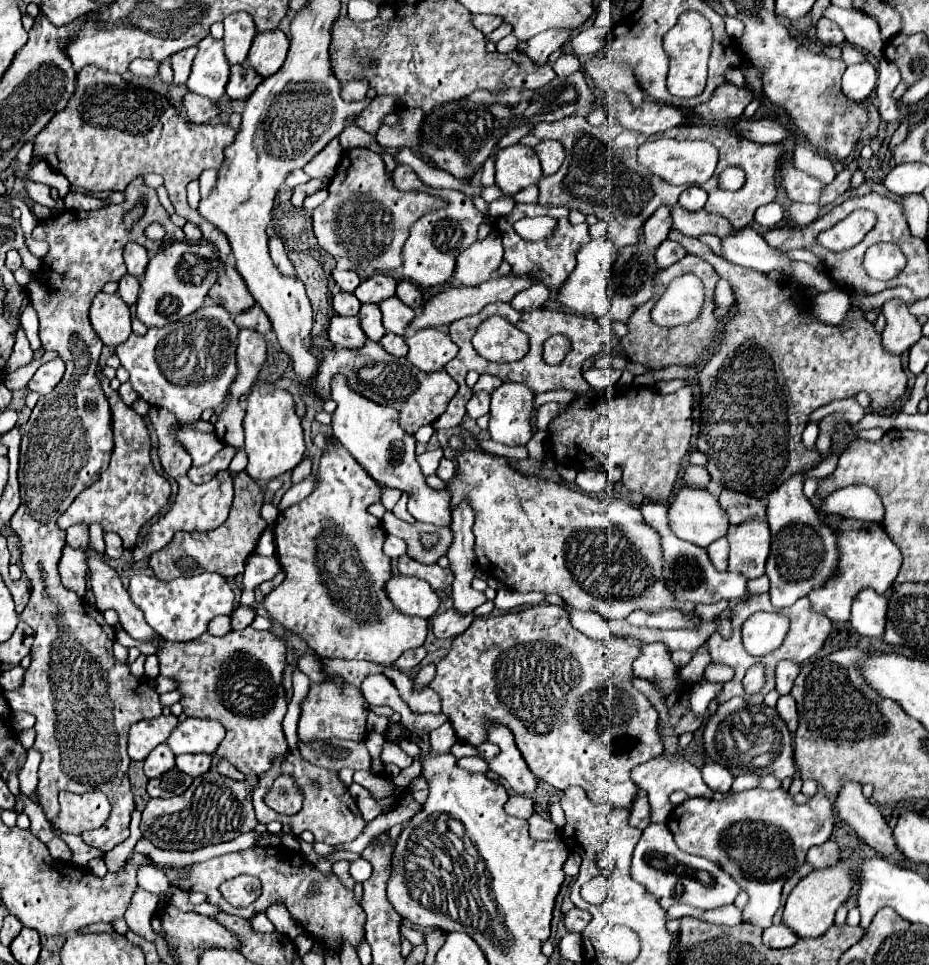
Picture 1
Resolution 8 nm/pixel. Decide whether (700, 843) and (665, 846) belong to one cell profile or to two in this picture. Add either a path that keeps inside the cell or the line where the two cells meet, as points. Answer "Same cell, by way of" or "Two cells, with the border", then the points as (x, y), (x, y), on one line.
Two cells, with the border (667, 823), (667, 828), (673, 833), (677, 846), (683, 852), (708, 858), (717, 866), (720, 866), (739, 884), (740, 891)

